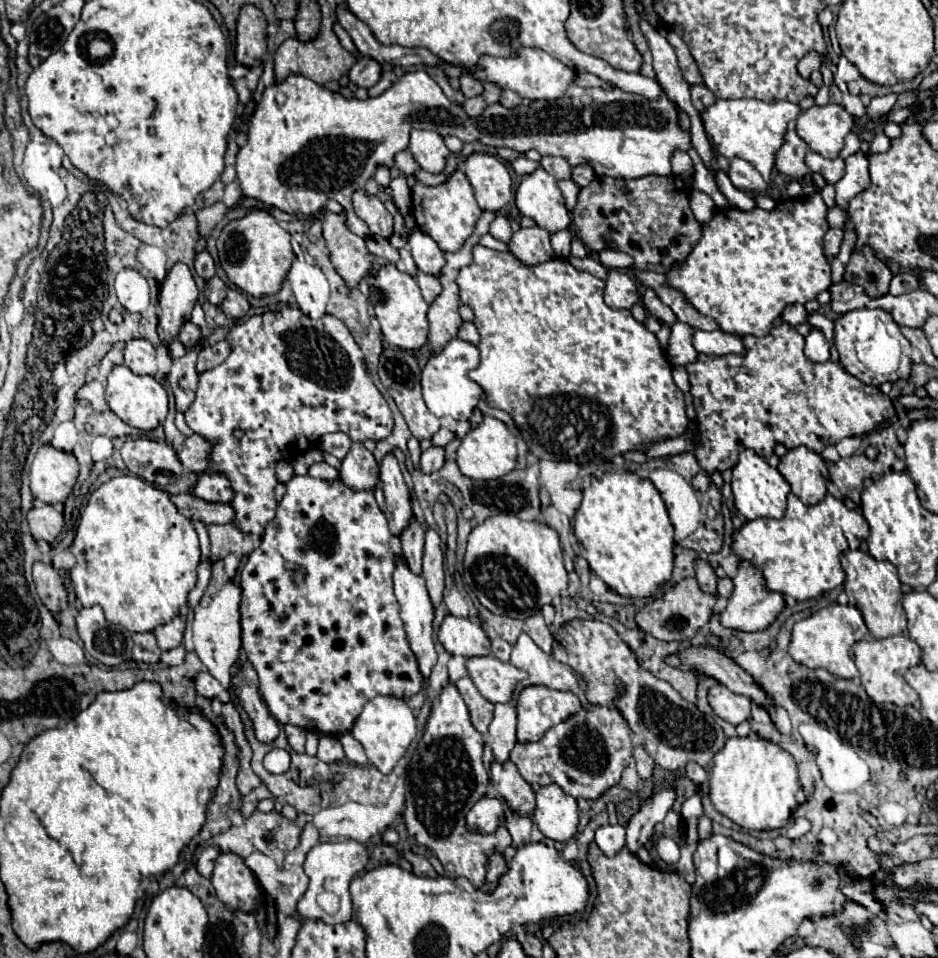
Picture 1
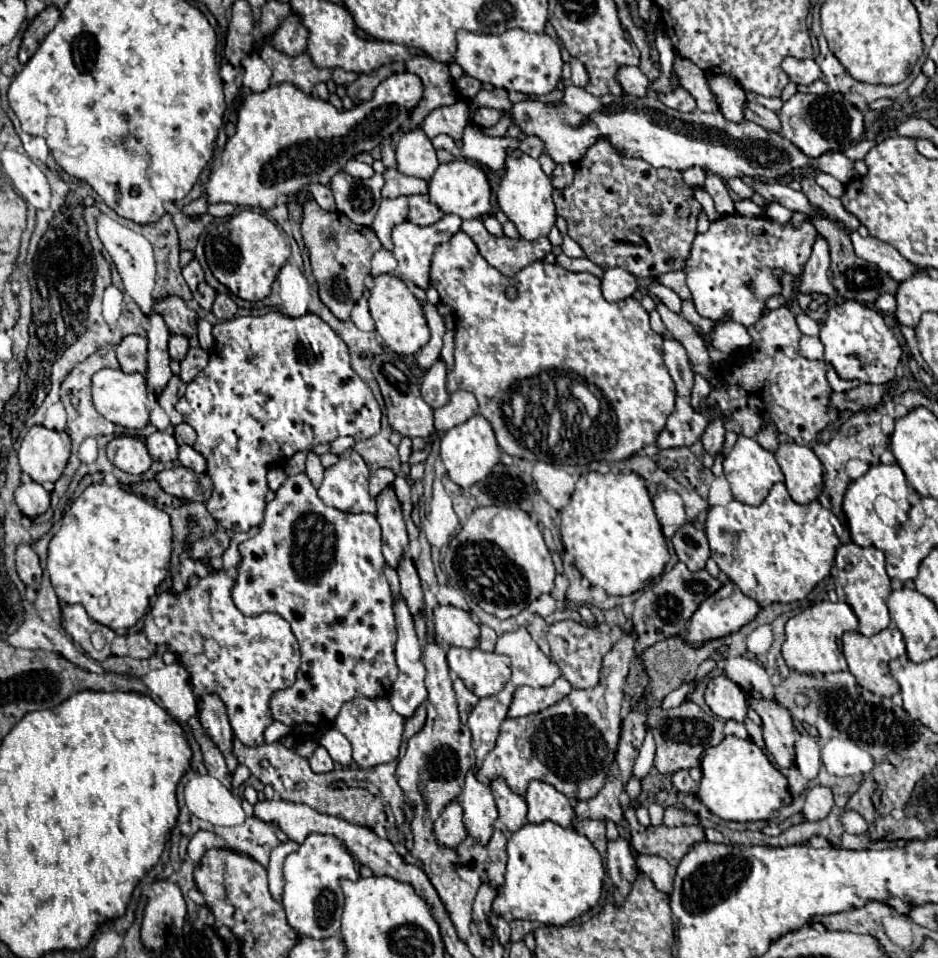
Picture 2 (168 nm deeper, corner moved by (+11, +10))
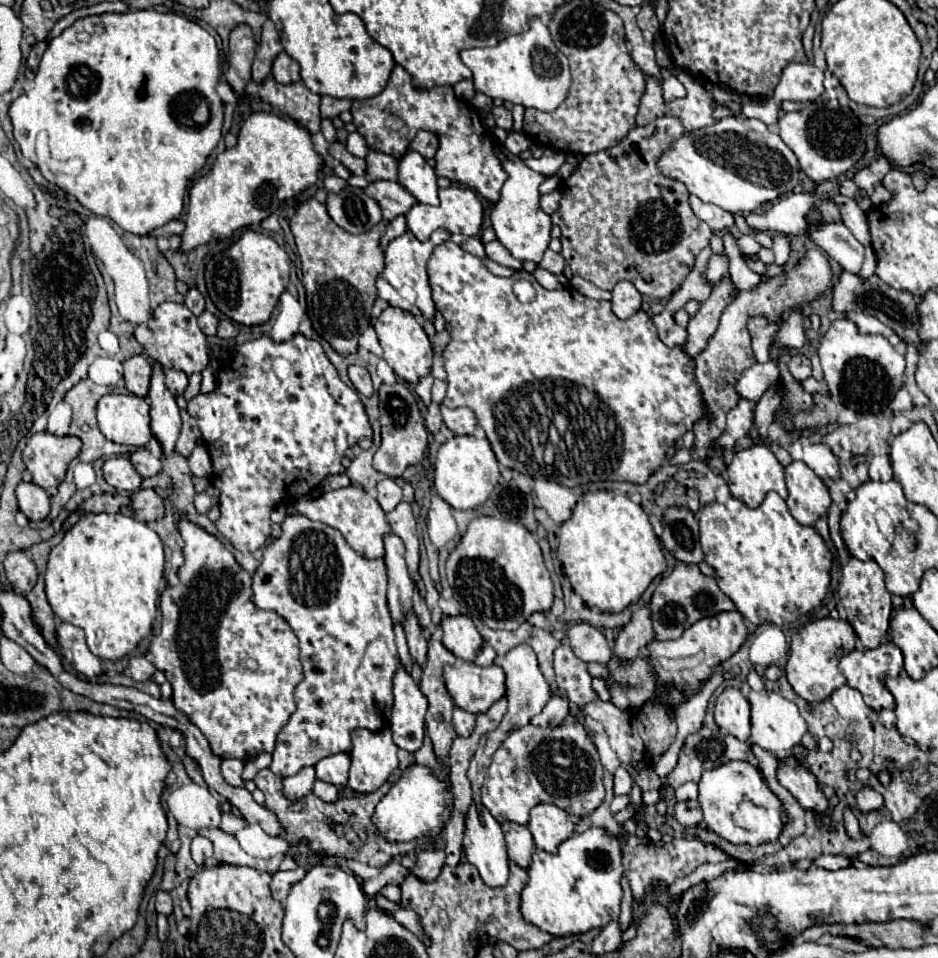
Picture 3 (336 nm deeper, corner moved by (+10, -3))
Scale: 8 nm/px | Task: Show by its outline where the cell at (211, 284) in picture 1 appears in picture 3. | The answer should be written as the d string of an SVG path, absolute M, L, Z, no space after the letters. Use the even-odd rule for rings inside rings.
M204 311L204 313L198 317L198 325L200 325L200 329L202 329L206 335L216 335L218 319L216 319L216 315L212 315L210 311Z

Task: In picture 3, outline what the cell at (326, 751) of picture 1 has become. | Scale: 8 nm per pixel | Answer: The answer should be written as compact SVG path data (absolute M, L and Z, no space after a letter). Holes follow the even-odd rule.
M316 781L312 791L314 791L314 795L318 795L324 801L336 801L338 799L338 787L330 785L326 781Z

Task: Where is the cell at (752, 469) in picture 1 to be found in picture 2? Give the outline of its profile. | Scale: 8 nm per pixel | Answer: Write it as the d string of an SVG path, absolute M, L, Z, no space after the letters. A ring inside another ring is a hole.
M747 436L737 438L731 452L725 456L723 468L725 468L725 476L731 484L733 496L751 506L761 504L761 500L765 500L765 496L769 494L769 488L777 482L783 482L783 472L777 464L775 456L769 450L765 450L755 438L747 438Z

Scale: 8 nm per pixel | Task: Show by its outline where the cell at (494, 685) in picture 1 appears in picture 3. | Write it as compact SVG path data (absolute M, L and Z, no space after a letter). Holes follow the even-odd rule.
M468 661L446 665L444 681L454 703L470 713L484 713L506 693L504 673L498 665L480 667Z

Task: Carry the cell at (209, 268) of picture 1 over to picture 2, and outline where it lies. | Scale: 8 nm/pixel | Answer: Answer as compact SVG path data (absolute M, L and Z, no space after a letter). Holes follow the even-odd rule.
M191 260L191 264L187 268L183 268L183 278L185 278L187 286L191 288L191 292L195 292L197 286L199 286L199 282L203 282L203 278L205 278L197 260Z

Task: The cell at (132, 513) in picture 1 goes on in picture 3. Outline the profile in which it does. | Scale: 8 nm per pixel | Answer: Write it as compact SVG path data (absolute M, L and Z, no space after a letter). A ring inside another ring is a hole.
M86 513L50 551L46 595L62 621L84 629L94 655L120 659L152 631L162 571L162 539L144 521L122 513Z

